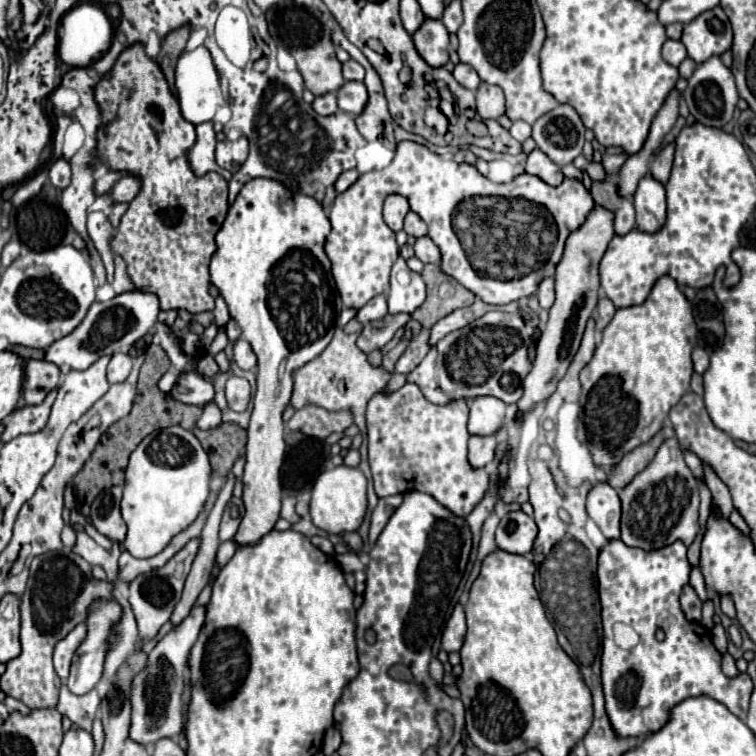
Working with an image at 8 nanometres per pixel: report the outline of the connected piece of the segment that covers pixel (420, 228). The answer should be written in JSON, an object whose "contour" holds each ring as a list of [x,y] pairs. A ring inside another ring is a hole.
{"contour":[[[408,212],[406,218],[404,218],[404,232],[414,236],[414,238],[426,236],[426,224],[424,224],[424,220],[416,212]]]}

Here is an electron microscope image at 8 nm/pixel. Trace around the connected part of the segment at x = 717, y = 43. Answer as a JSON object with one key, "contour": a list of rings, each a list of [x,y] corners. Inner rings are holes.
{"contour":[[[720,6],[706,10],[684,26],[682,42],[688,50],[688,56],[702,64],[710,56],[720,56],[732,46],[732,28],[728,16]]]}

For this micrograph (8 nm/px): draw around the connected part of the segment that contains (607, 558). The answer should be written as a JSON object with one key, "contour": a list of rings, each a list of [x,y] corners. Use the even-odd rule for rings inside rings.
{"contour":[[[610,540],[600,550],[596,576],[598,576],[598,596],[600,596],[600,606],[602,606],[600,616],[602,616],[602,626],[604,626],[602,684],[604,684],[604,696],[608,698],[606,712],[618,736],[640,736],[640,734],[650,734],[650,732],[660,730],[668,718],[668,710],[690,696],[710,696],[722,702],[740,720],[744,720],[748,714],[748,704],[754,690],[750,676],[748,674],[738,674],[736,678],[724,676],[720,670],[722,656],[712,644],[710,630],[698,622],[686,620],[680,608],[678,598],[680,598],[682,586],[688,584],[690,570],[692,566],[686,560],[686,546],[682,542],[674,542],[660,550],[640,550],[640,548],[624,546],[622,540]],[[618,622],[630,624],[640,634],[638,646],[630,650],[622,650],[614,644],[612,628]],[[658,628],[664,628],[666,632],[666,638],[662,642],[656,640]]]}

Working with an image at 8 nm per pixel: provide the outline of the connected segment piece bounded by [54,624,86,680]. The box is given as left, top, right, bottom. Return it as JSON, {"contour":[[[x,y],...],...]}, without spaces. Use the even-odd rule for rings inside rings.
{"contour":[[[78,624],[66,638],[62,638],[56,648],[54,648],[54,670],[56,674],[66,680],[68,678],[68,670],[70,670],[70,660],[74,650],[78,648],[78,644],[84,640],[86,636],[86,626]]]}

